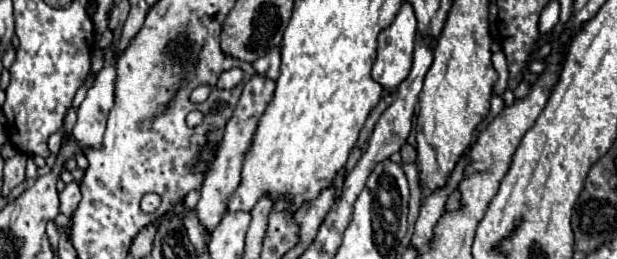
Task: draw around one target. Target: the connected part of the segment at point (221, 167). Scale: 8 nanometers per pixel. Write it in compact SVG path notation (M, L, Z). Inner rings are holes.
M254 73L252 79L244 85L244 91L242 91L242 97L234 109L234 115L226 123L222 143L218 145L216 159L202 183L202 189L200 189L202 197L196 205L198 217L202 217L202 225L206 225L206 229L210 229L210 231L224 217L222 209L226 209L226 193L230 193L230 189L234 189L234 185L238 185L238 173L242 171L242 149L246 149L246 145L250 145L250 137L254 135L254 129L256 129L262 113L266 111L266 105L270 105L272 97L274 97L274 89L276 89L276 85L272 79L260 77Z

